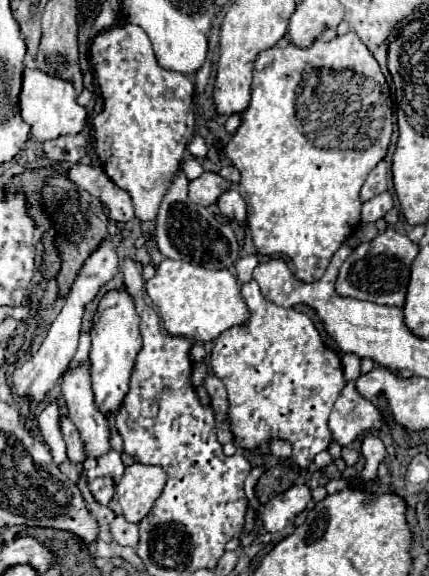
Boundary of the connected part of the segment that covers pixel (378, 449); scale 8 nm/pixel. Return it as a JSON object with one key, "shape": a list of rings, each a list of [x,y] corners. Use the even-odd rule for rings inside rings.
{"shape":[[[365,436],[363,446],[361,446],[363,458],[365,458],[365,468],[361,472],[363,482],[375,482],[377,478],[377,468],[385,458],[385,446],[377,436]]]}

